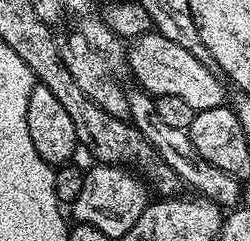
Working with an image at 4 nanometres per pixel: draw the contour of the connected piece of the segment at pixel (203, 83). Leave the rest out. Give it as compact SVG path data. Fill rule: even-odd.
M156 31L143 34L128 46L127 69L130 74L133 72L133 77L137 80L134 82L155 98L175 95L195 111L208 111L226 104L226 82L218 74L211 72L209 66L200 62L191 51L185 51Z

